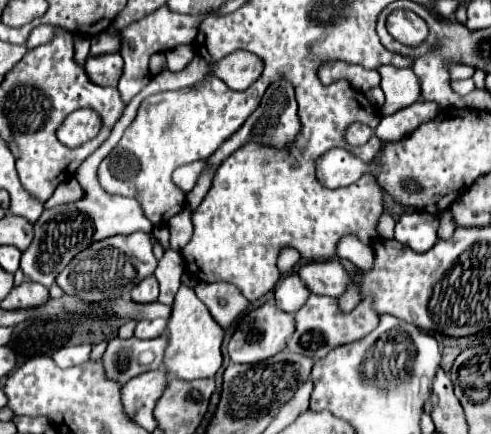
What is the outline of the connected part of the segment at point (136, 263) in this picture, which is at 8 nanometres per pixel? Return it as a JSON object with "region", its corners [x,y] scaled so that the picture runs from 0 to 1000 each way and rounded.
{"region":[[[277,532],[265,541],[236,541],[187,560],[138,606],[138,615],[114,638],[114,652],[130,666],[134,680],[159,684],[175,698],[200,698],[261,684],[269,661],[277,661],[285,643],[310,634],[318,615],[322,597],[310,588],[305,541]]]}

